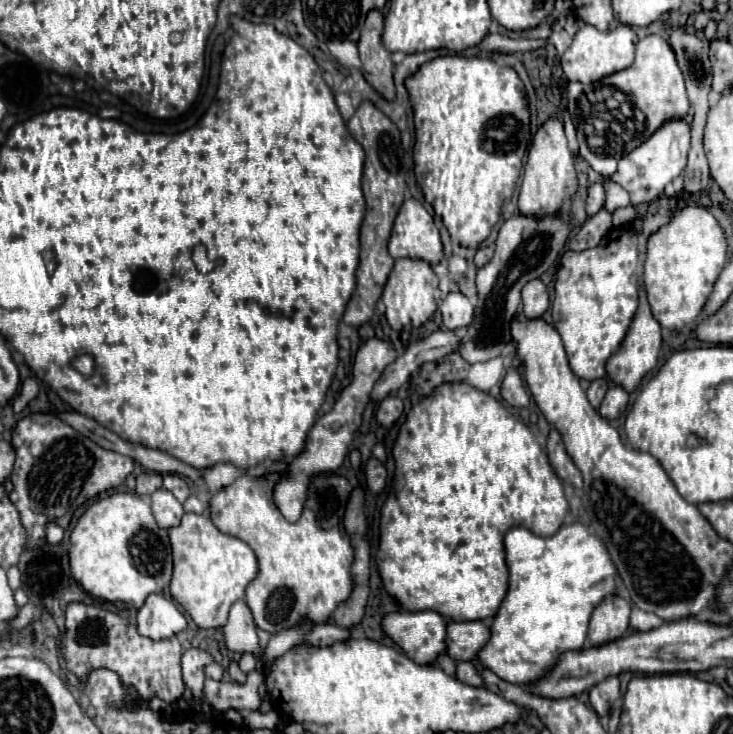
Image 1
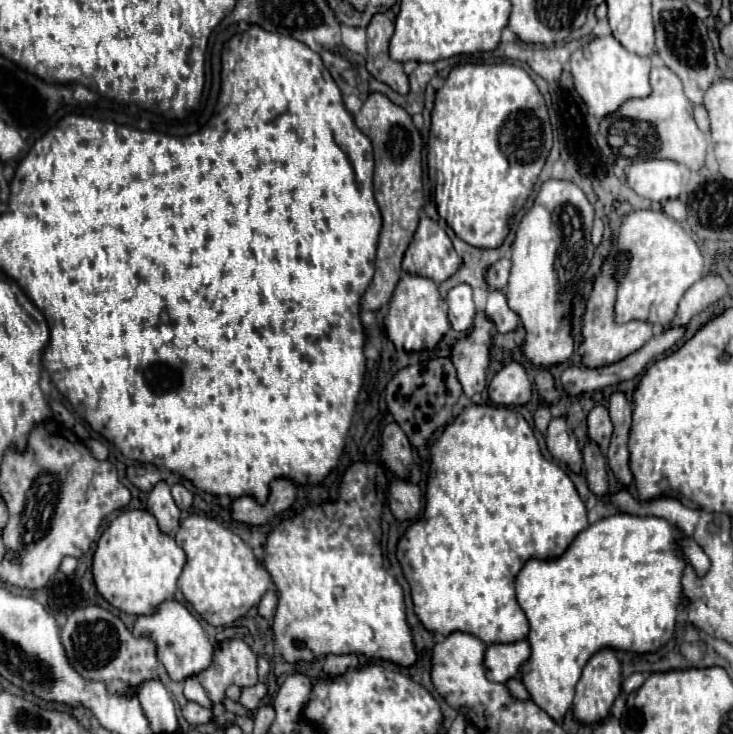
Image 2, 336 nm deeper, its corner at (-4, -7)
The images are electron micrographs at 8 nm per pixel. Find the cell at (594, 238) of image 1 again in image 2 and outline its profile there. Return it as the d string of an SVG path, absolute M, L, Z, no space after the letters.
M507 363L489 385L489 397L497 405L525 405L531 401L533 385L521 363Z

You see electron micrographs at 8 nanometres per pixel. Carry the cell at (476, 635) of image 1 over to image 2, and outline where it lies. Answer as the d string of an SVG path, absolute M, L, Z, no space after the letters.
M515 641L515 643L493 643L485 649L485 677L495 683L505 683L507 679L515 677L521 663L527 661L531 655L531 649L527 641Z

